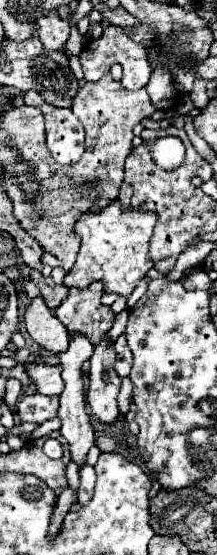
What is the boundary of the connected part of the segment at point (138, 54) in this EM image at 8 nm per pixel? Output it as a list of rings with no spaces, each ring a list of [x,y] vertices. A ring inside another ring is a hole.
[[[108,26],[104,28],[104,34],[98,38],[98,40],[92,40],[88,42],[88,46],[80,52],[80,62],[82,62],[82,68],[84,68],[84,80],[86,82],[96,82],[104,76],[104,72],[112,66],[112,64],[120,64],[123,68],[123,75],[121,78],[121,84],[128,90],[138,90],[138,88],[144,88],[150,74],[148,74],[148,58],[146,58],[146,52],[144,48],[134,42],[122,28],[118,26]]]

